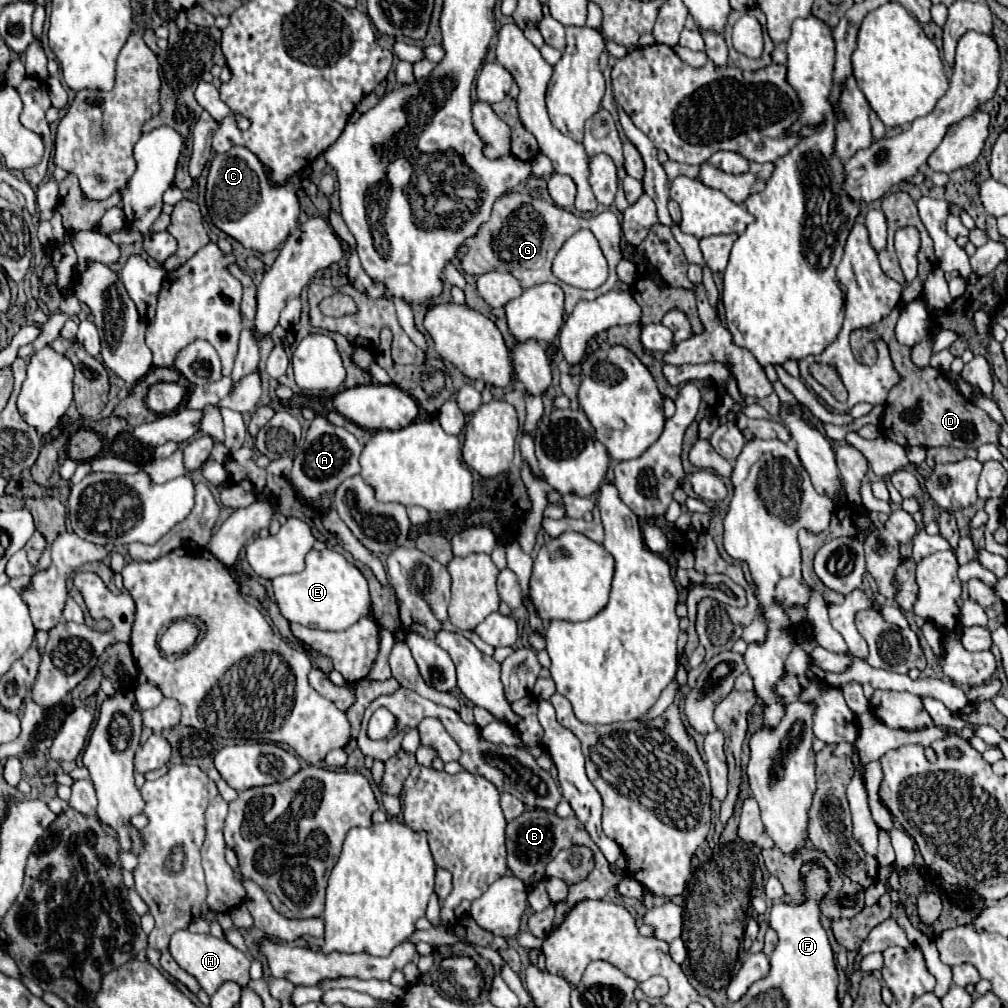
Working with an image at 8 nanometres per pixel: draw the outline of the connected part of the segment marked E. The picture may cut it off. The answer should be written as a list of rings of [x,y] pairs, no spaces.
[[[310,550],[306,556],[306,566],[298,574],[286,574],[272,580],[274,600],[280,614],[288,622],[298,622],[308,628],[340,632],[356,624],[362,616],[370,614],[372,602],[368,594],[368,582],[362,572],[352,566],[342,554],[332,550]]]

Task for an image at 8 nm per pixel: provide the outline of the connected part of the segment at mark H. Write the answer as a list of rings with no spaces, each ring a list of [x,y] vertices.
[[[178,930],[176,934],[172,934],[170,952],[178,966],[192,974],[208,996],[212,996],[224,982],[236,982],[240,986],[246,986],[250,982],[248,976],[250,958],[232,944],[228,944],[226,940],[220,940],[212,934],[192,934],[190,930]]]

